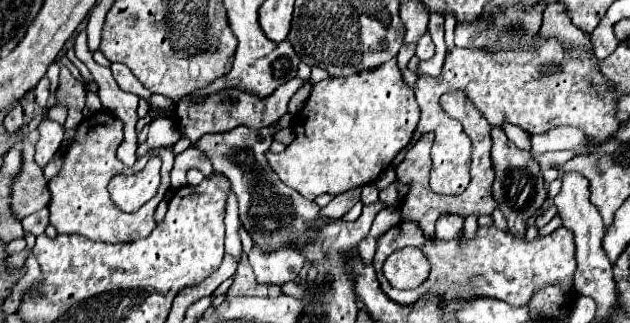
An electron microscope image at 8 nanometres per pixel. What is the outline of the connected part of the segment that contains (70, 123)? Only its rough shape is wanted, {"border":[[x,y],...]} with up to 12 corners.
{"border":[[61,67],[53,103],[69,105],[64,128],[83,119],[85,87]]}

